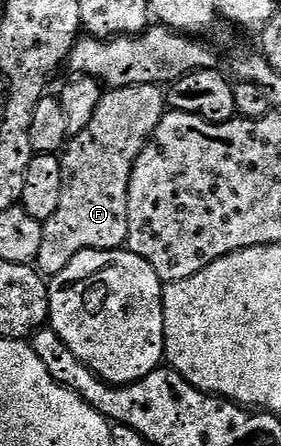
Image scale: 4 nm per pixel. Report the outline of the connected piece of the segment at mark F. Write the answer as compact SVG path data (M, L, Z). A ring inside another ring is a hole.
M131 85L121 89L109 88L94 111L94 119L86 123L82 132L67 142L62 153L62 199L58 211L43 222L42 247L34 262L35 268L45 278L58 275L78 255L87 249L118 249L128 239L128 188L130 175L144 144L158 127L166 112L166 93L158 85Z

